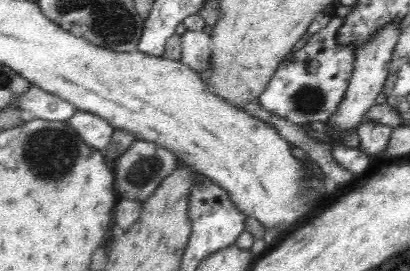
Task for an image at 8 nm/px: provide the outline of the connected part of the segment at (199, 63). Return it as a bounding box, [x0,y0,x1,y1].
[181,30,210,72]

